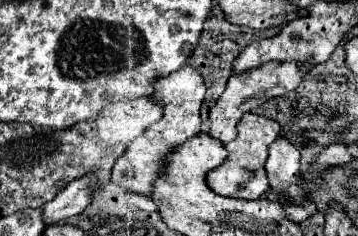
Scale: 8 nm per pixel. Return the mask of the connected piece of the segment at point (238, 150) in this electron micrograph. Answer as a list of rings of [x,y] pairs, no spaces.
[[[244,113],[240,123],[238,123],[236,139],[226,143],[226,149],[230,153],[226,163],[222,163],[218,169],[210,171],[206,177],[208,187],[212,191],[216,191],[218,195],[224,195],[224,197],[236,197],[236,199],[258,199],[258,197],[262,197],[270,189],[268,179],[266,179],[266,171],[264,171],[268,147],[278,137],[280,137],[280,125],[276,121],[262,117],[262,115],[254,115],[254,113]]]

